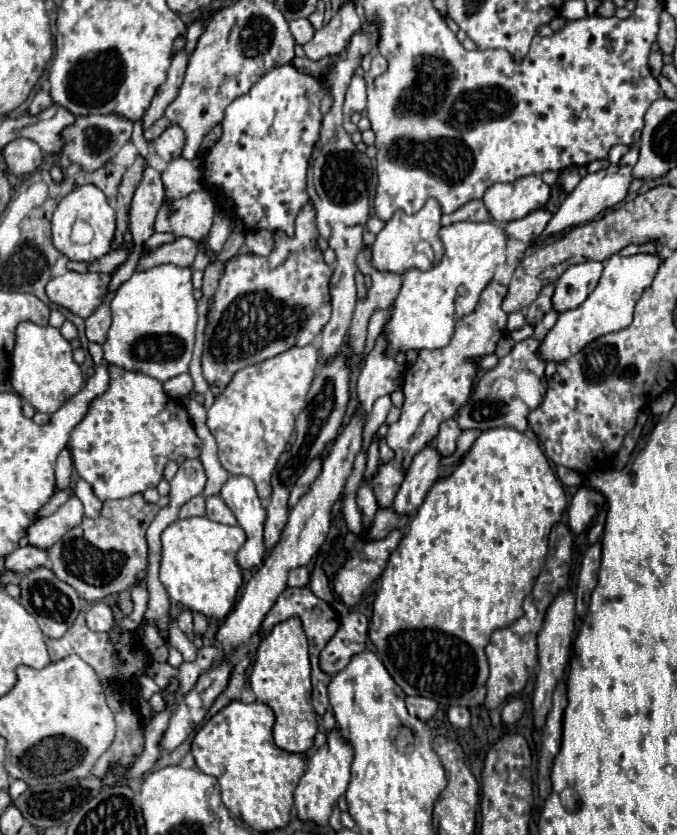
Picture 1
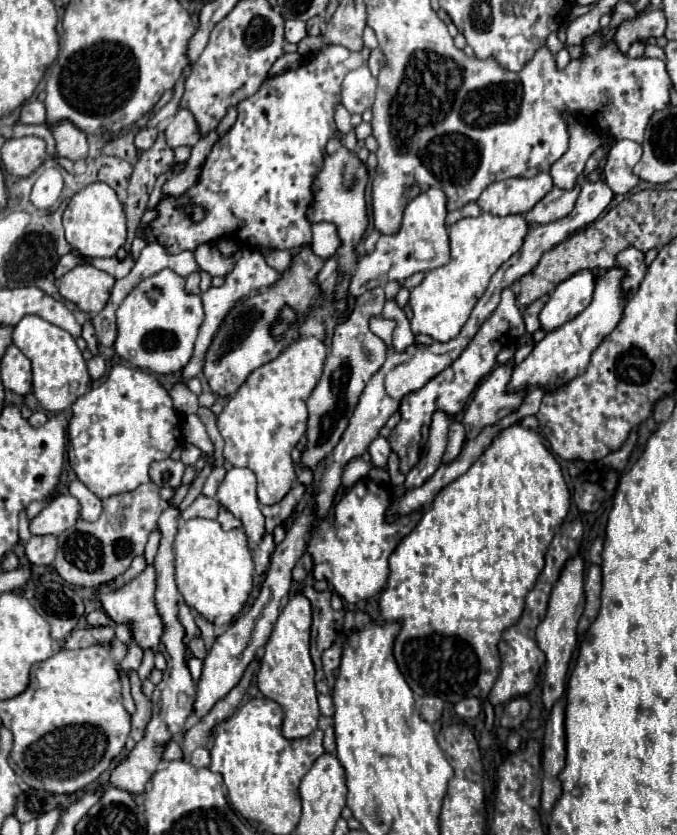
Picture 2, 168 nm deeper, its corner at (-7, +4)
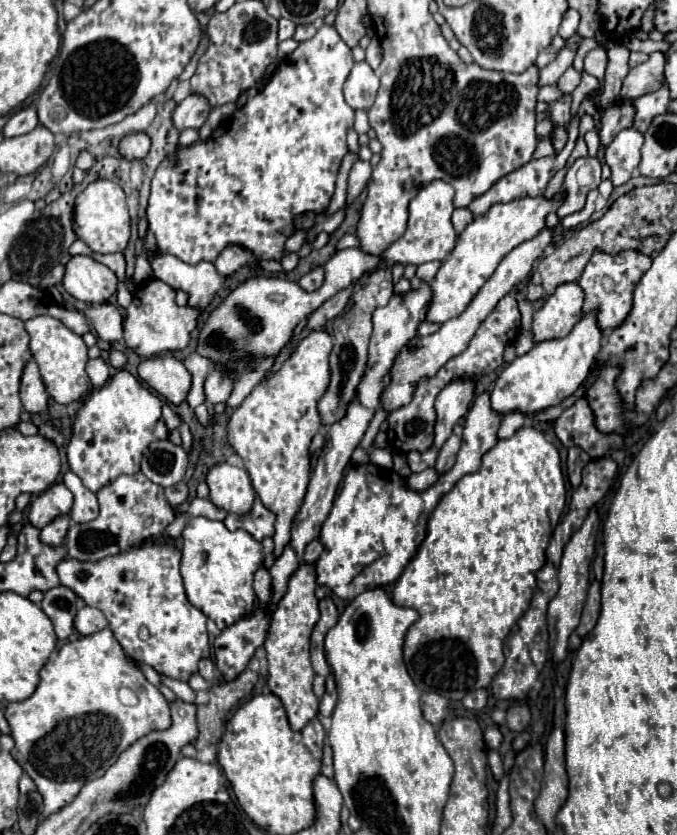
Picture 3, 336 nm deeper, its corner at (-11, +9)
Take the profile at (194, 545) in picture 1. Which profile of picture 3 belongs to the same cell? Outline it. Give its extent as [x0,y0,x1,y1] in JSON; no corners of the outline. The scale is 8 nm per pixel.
[181,518,263,630]

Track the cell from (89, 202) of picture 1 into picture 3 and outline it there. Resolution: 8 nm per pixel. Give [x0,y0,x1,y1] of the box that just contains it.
[75,180,131,254]

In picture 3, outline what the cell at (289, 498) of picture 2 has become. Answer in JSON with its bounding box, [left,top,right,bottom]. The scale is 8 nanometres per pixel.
[225,498,275,540]

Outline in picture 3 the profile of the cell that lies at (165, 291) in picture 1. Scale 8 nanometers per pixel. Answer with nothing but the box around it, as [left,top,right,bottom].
[125,280,199,358]

